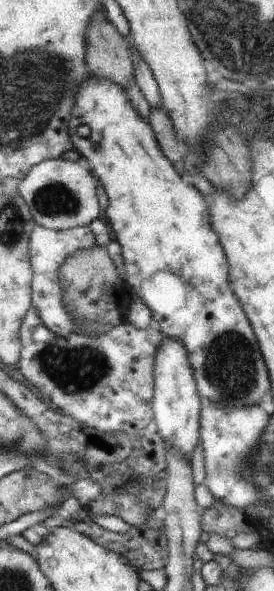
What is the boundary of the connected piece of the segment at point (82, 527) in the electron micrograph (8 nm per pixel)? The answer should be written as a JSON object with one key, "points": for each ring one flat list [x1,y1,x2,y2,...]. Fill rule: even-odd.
{"points":[[89,505,81,506,79,513,75,515,73,524,67,523,68,527,72,527,75,531,87,536,89,539,94,540,103,549,112,551,117,555,123,556,136,570,160,570,164,567,167,561,167,545,166,537,159,535,157,529,151,529,147,525,147,521,143,521,137,527,129,527,125,533,110,532,101,526,93,523,93,515]]}

